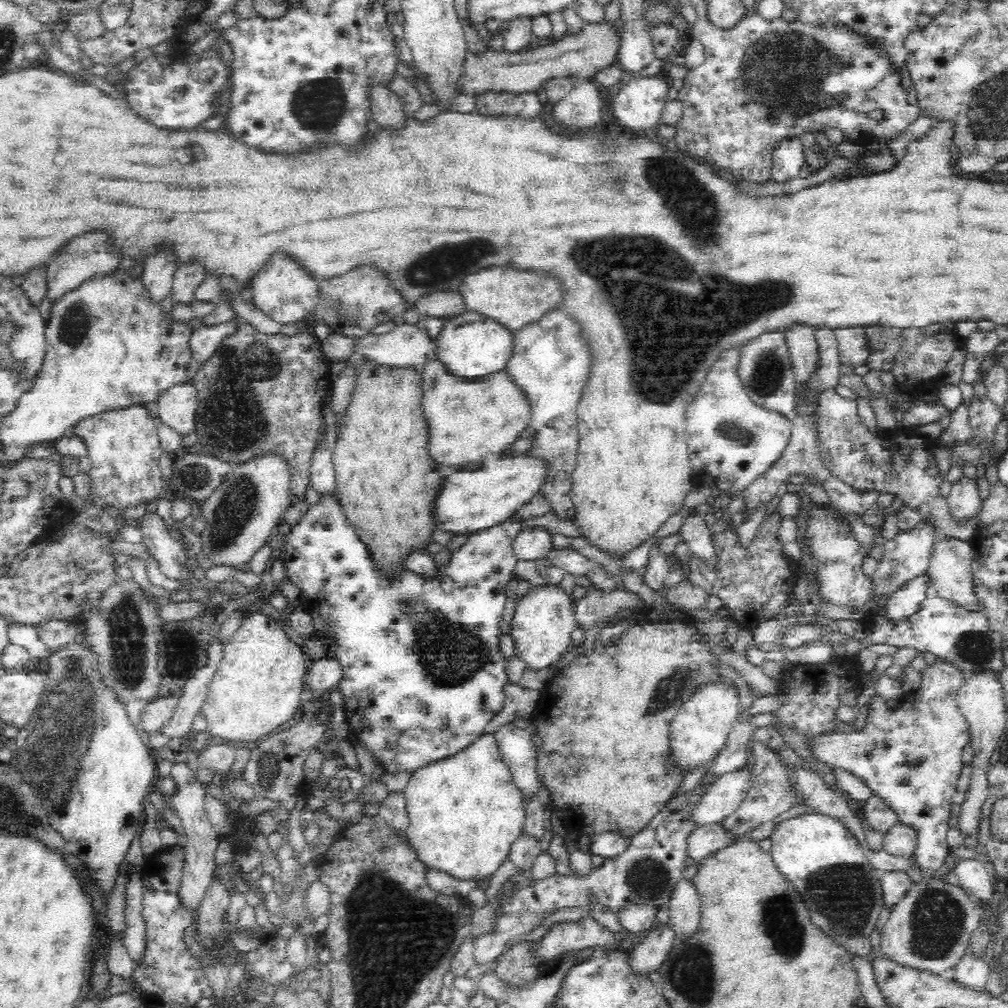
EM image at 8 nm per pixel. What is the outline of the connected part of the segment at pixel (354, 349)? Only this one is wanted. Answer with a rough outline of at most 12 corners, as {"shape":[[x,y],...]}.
{"shape":[[404,323],[351,340],[351,354],[378,364],[422,367],[433,339]]}

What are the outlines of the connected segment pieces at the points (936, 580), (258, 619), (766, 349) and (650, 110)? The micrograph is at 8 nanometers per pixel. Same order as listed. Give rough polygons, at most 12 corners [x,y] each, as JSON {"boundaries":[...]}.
{"boundaries":[[[937,537],[927,574],[933,593],[978,609],[969,541]],[[245,615],[222,648],[201,714],[246,742],[289,725],[304,647],[280,620]],[[784,332],[737,350],[750,399],[794,419],[794,373]],[[630,79],[612,98],[614,118],[632,130],[659,124],[668,84]]]}

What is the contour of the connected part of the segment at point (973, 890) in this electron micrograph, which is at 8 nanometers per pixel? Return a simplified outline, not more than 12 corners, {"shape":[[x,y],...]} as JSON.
{"shape":[[966,858],[952,871],[982,904],[995,893],[985,863]]}

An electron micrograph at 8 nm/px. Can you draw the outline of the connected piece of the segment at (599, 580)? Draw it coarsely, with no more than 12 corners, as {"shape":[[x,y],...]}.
{"shape":[[571,548],[539,560],[516,559],[514,576],[530,585],[586,575],[610,592],[615,574]]}

